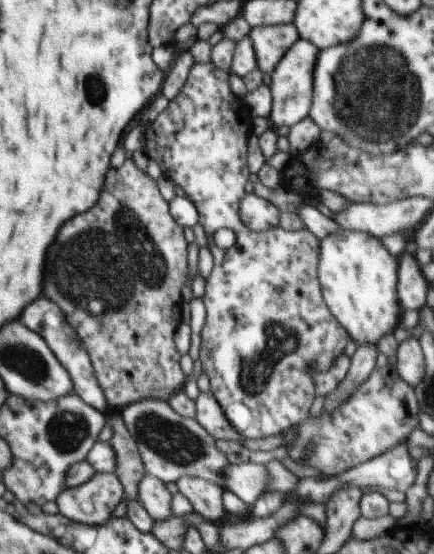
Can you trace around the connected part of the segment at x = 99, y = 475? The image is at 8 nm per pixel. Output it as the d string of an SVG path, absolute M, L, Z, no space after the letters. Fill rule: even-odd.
M97 472L81 485L65 488L55 501L61 515L90 526L103 524L124 498L124 487L115 472Z

